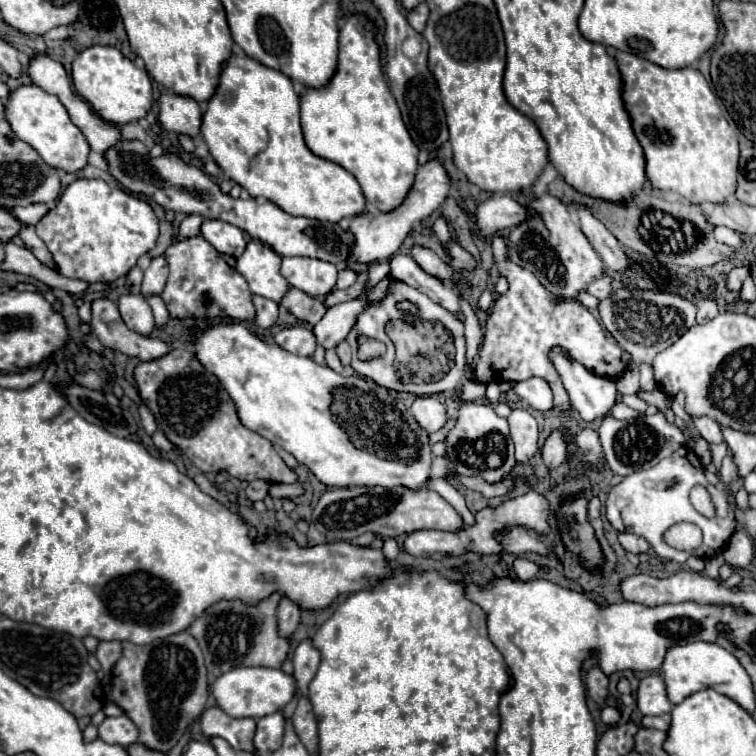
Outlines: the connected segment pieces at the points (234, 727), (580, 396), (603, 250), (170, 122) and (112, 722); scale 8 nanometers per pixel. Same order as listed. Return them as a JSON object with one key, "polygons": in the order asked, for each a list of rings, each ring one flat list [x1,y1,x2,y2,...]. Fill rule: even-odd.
{"polygons":[[[212,707,200,715,200,725,202,725,204,739,220,735,234,749,254,753,254,745,252,745,252,737,256,731,254,719,234,719,234,717,226,715,220,707]],[[552,347,550,359,558,371,574,409,584,421,604,417,616,403,616,383,594,375,590,369,570,359,562,347]],[[576,205,574,213,580,219,578,223,580,223,582,233,588,237,588,241,592,243,596,253,602,257,604,265,616,273,626,271,630,265,630,259,628,259,624,247,618,243,618,239,586,207]],[[164,93,160,97,158,121,168,131,198,137,200,123,202,123,202,111,194,99,174,95,174,93]],[[126,715,106,717,104,723,98,727,98,733,100,733,100,739,110,745,128,747,130,743,138,741,138,727]]]}

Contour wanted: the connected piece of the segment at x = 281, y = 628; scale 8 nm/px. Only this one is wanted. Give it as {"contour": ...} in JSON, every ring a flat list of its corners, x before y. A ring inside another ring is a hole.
{"contour":[[282,597,278,611,276,611,276,619,278,619,278,635,288,639,288,637,292,637,292,633,296,631,298,623,300,623,300,607,296,603,292,603,290,599]]}

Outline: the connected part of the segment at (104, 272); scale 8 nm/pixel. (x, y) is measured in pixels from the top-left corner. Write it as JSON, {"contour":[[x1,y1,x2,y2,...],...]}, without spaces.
{"contour":[[78,179,64,189,62,197,56,203,56,209,50,209,40,219,36,231,52,253,58,273,64,277,82,279,86,283,112,283,118,277,124,277,142,255,154,249,158,239,158,219,152,207,136,195,130,195,118,187,110,187,102,179]]}

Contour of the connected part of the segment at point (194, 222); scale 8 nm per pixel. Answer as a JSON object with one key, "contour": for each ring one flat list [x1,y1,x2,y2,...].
{"contour":[[188,215,182,223,180,223,180,231,178,237,180,239,188,239,188,237,196,237,200,233,200,225,202,225,202,217,200,215]]}

